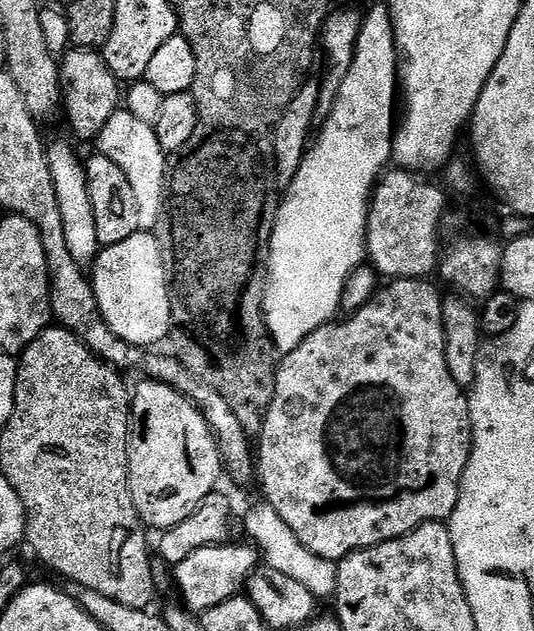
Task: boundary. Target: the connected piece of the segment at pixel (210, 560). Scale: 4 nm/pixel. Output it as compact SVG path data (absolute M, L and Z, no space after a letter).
M234 543L213 544L196 550L173 569L178 592L182 595L181 603L191 612L207 612L212 610L212 606L220 606L220 602L239 595L245 589L246 581L259 567L260 552L257 547Z

